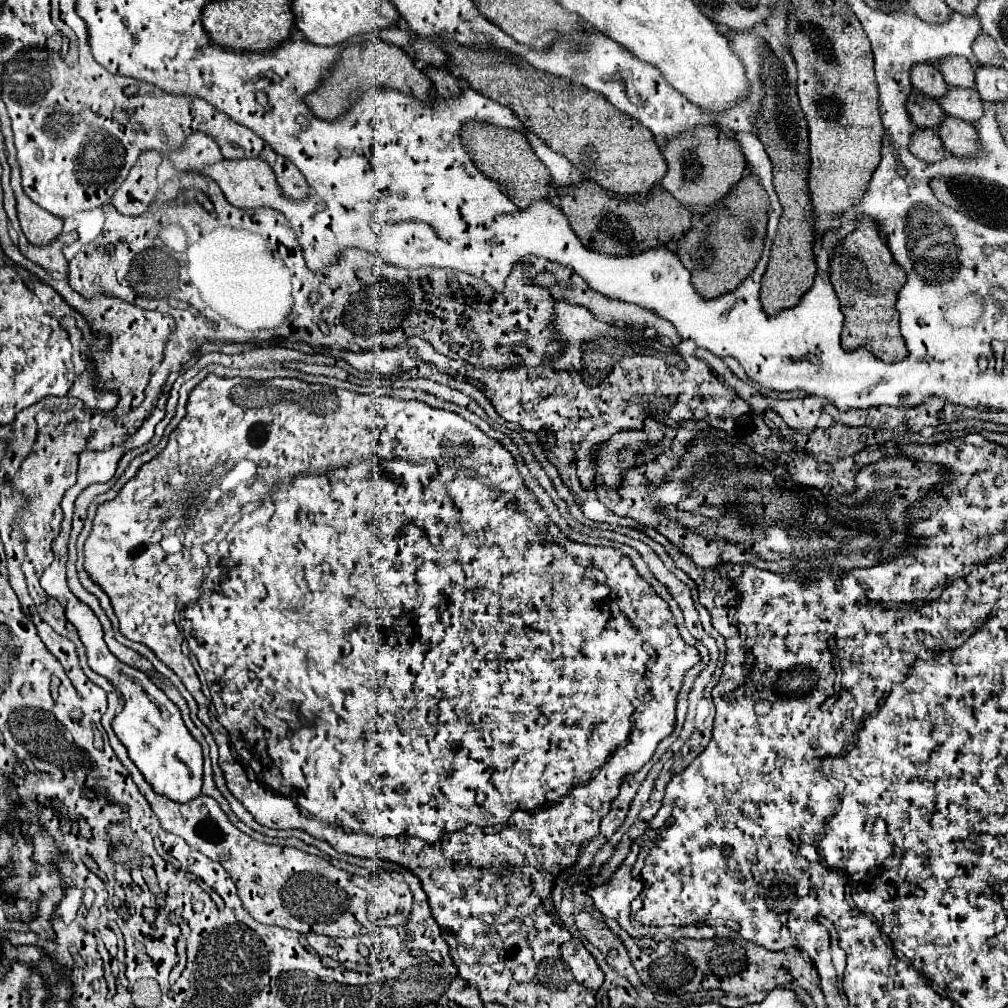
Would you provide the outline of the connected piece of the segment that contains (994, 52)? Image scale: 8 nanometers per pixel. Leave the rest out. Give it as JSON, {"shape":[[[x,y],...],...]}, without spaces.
{"shape":[[[981,34],[981,38],[977,38],[977,42],[973,44],[973,52],[981,66],[1003,66],[1005,62],[1003,54],[997,50],[997,44],[987,34]]]}

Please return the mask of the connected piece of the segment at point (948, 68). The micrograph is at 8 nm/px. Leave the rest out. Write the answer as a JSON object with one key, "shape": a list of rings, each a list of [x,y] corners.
{"shape":[[[945,58],[945,62],[939,62],[939,70],[949,86],[959,88],[975,88],[975,72],[969,60],[965,58]]]}

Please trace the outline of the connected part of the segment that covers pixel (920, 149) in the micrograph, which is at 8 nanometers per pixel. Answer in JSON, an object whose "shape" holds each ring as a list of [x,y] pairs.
{"shape":[[[915,130],[909,142],[909,150],[923,162],[939,162],[947,156],[943,142],[935,130]]]}

